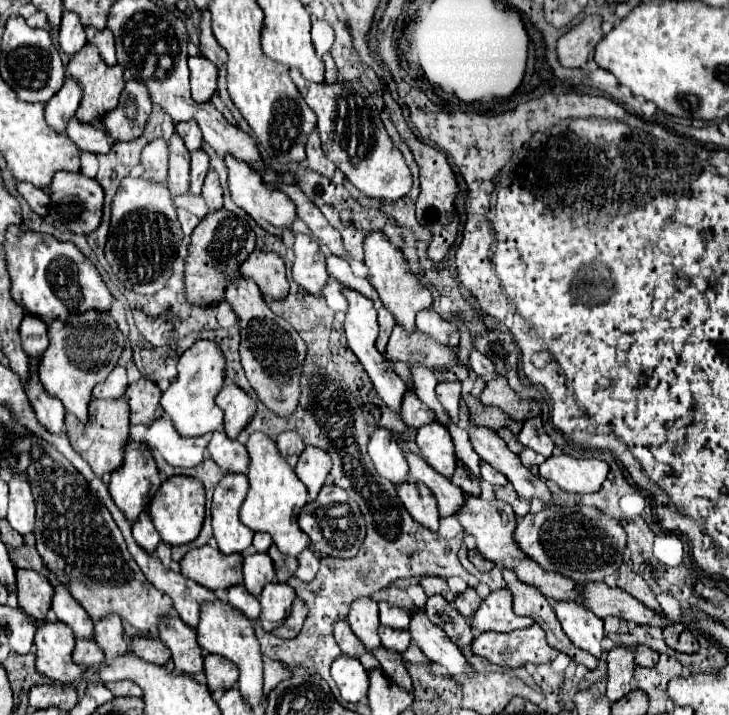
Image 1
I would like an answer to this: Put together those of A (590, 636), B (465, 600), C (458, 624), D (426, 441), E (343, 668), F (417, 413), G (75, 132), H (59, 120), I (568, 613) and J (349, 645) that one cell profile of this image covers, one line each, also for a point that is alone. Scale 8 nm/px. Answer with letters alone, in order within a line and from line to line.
A I
B
C
D
E
F
G
H
J

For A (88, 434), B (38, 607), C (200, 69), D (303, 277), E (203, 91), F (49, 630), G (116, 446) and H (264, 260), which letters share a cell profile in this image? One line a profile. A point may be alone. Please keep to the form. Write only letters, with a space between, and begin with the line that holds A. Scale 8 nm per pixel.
A G
B
C E
D
F
H

